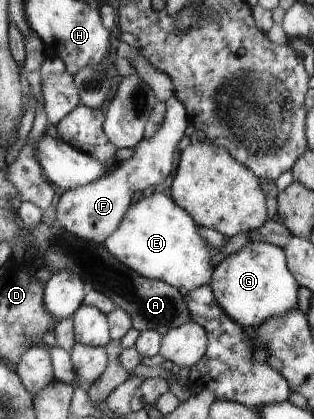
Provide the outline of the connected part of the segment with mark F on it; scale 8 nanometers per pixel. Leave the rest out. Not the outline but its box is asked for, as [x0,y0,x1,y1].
[55,94,189,245]

